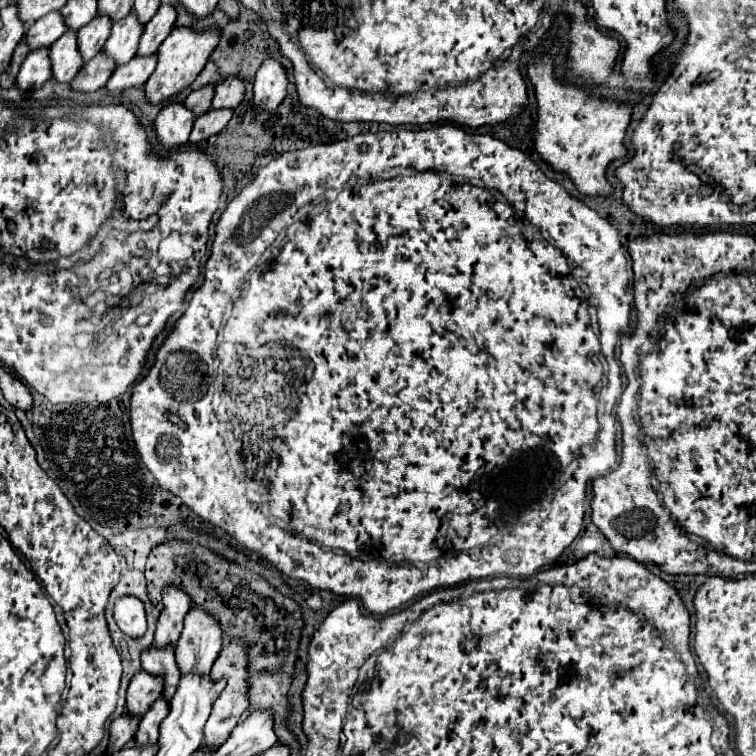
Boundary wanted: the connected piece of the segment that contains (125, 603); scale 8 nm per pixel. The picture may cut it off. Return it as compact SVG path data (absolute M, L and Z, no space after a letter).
M121 597L115 603L115 623L127 637L143 637L147 631L147 619L143 603L135 597Z

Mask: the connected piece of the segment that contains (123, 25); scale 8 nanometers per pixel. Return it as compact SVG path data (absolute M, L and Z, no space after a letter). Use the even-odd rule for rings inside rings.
M129 13L123 21L117 21L111 29L111 35L103 47L103 53L115 61L115 65L127 65L135 57L139 37L143 33L143 25L139 25L137 17Z

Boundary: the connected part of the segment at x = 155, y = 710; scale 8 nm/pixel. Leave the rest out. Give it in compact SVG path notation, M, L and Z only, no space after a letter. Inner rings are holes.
M159 697L151 705L151 709L143 715L139 729L135 733L135 745L155 745L159 739L159 725L167 717L167 713L169 713L167 701L163 701L163 697Z

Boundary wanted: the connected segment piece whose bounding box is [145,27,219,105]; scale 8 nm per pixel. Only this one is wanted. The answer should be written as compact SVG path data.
M187 27L173 29L169 33L169 37L161 43L161 47L157 51L157 69L153 71L153 75L145 83L147 103L149 105L161 105L169 97L187 89L195 81L195 77L199 75L203 65L207 63L207 59L213 53L217 41L219 41L219 29L209 29L205 33L197 33L197 31L187 29Z

